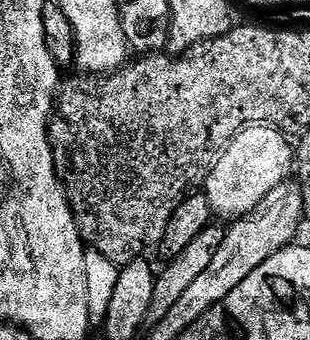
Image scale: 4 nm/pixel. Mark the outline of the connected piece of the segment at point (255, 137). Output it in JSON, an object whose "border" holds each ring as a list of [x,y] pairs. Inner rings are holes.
{"border":[[[248,126],[238,132],[205,181],[212,213],[238,218],[253,211],[269,190],[277,190],[293,172],[293,144],[278,128]]]}

